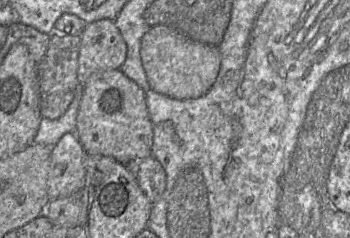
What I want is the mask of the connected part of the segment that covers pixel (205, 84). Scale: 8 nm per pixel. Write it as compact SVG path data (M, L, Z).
M167 25L153 26L143 36L141 59L151 88L179 100L205 95L215 83L221 67L219 47L194 41Z

